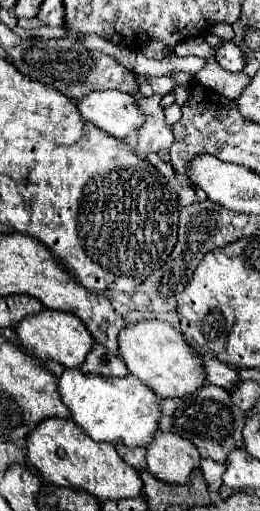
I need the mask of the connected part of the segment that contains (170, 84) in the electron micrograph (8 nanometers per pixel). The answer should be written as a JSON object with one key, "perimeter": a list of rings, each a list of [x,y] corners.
{"perimeter":[[[152,76],[152,78],[150,78],[150,86],[152,86],[152,90],[154,90],[156,94],[164,96],[166,92],[170,92],[170,90],[176,88],[176,82],[174,82],[172,78],[168,78],[168,76]]]}

